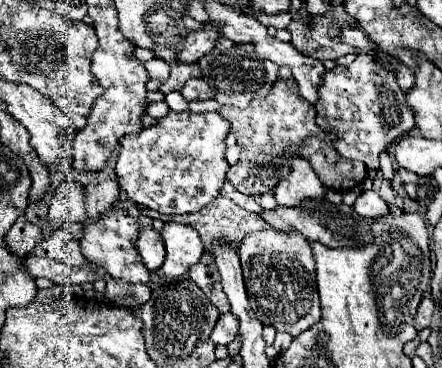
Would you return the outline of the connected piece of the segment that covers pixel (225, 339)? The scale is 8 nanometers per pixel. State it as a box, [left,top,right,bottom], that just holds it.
[211,313,239,345]

